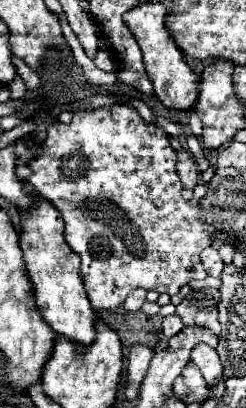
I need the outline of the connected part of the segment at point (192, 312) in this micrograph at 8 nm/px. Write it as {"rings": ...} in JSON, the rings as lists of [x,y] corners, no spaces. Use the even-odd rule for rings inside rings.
{"rings":[[[201,289],[201,291],[191,291],[179,305],[177,305],[177,315],[183,319],[185,325],[199,325],[211,329],[215,335],[221,335],[221,325],[219,325],[219,289]]]}

